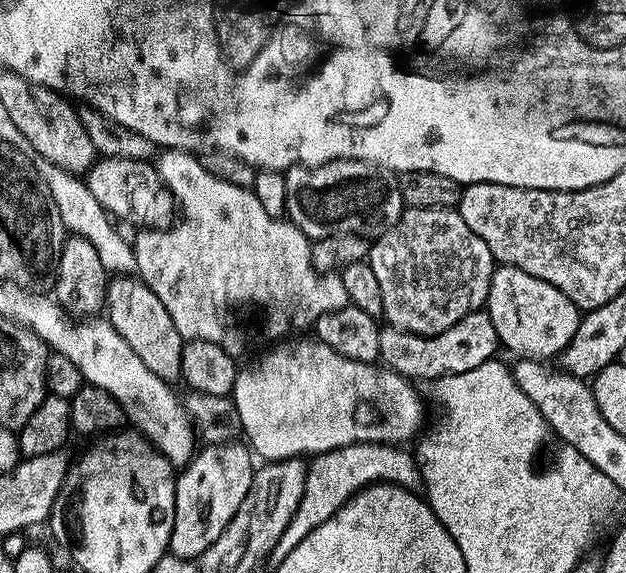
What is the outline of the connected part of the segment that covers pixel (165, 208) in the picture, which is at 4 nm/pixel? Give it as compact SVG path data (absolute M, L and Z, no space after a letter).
M100 158L86 173L88 188L108 215L117 221L140 224L141 229L166 228L173 223L178 205L156 172L155 163L130 158Z

